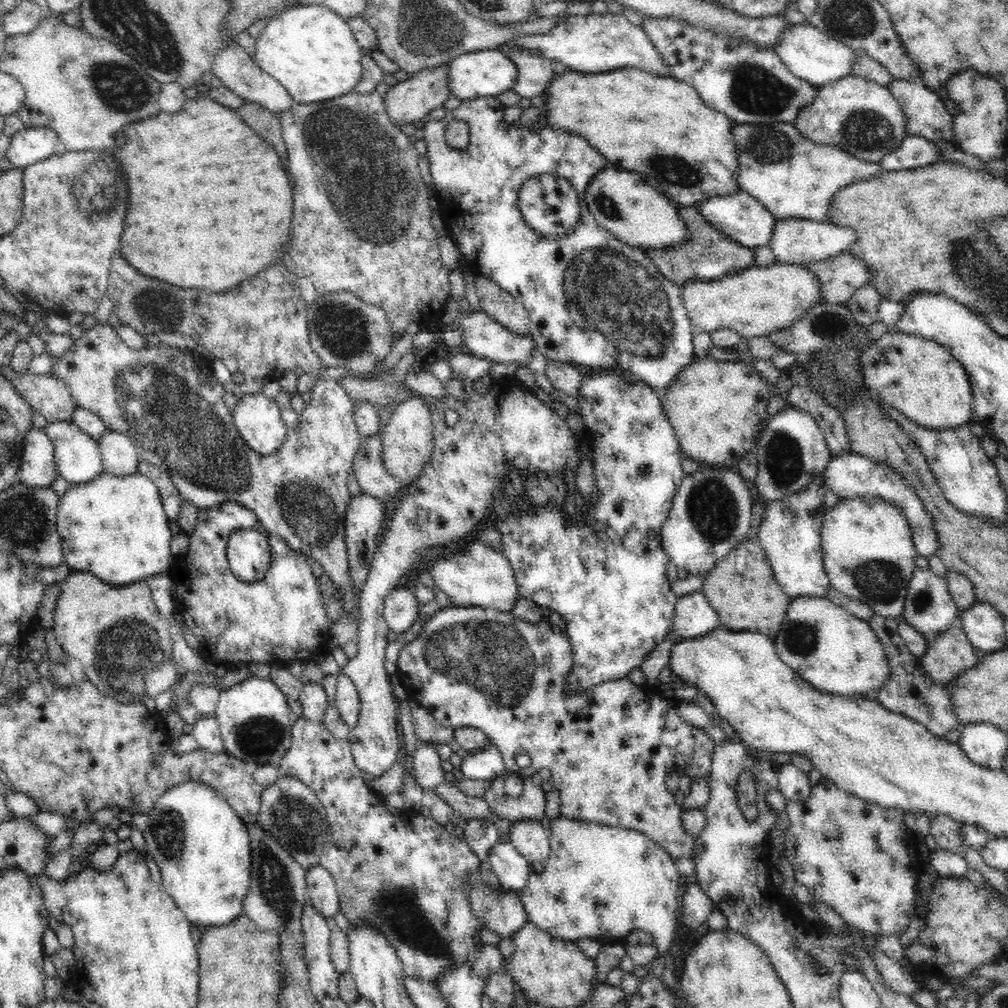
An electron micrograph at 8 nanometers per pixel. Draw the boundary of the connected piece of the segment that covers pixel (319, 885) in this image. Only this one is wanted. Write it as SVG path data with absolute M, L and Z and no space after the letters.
M319 864L306 872L309 903L326 918L335 917L341 910L334 876Z

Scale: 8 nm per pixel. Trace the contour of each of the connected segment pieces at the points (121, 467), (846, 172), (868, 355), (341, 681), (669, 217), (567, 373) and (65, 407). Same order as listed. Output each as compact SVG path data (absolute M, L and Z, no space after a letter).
M106 429L98 441L105 473L128 476L138 471L139 447L127 434Z
M792 123L738 124L736 140L740 140L740 186L739 190L756 197L777 220L810 219L826 221L832 218L832 200L837 192L856 181L875 178L884 172L882 164L860 160L838 144L816 144L803 136Z
M890 332L868 345L858 358L861 378L869 390L908 420L931 429L962 427L974 422L970 376L960 360L938 341L918 333Z
M340 672L337 677L335 705L346 726L353 729L358 724L361 700L355 684L346 673Z
M608 166L591 180L585 192L584 206L594 215L598 226L610 231L622 243L641 250L662 251L692 240L678 204L668 196L668 193L660 195L639 172Z
M550 360L543 373L554 389L563 390L566 395L578 398L584 380L583 372L580 366Z
M26 373L12 383L30 401L34 412L44 416L49 423L72 420L78 404L71 395L70 385L62 377L52 373Z

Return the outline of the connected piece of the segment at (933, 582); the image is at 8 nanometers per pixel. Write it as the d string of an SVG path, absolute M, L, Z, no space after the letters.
M916 568L912 574L911 584L907 592L907 606L904 608L902 620L911 624L927 637L940 635L954 626L959 626L960 608L956 605L947 581L929 569Z

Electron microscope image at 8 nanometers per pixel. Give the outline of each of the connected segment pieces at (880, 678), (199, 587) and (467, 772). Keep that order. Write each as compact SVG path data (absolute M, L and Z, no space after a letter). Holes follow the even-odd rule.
M827 598L792 599L783 626L773 641L782 661L824 694L871 698L892 678L886 648L871 625Z
M225 501L210 509L197 510L198 522L194 532L189 535L190 546L181 558L183 577L175 578L175 604L192 634L202 644L206 654L214 662L263 662L269 665L286 666L292 660L302 663L312 660L314 650L326 648L322 644L328 639L330 620L326 618L324 602L318 592L318 582L312 576L311 560L300 551L288 547L278 536L269 534L255 513L235 501ZM255 529L268 538L272 560L266 578L256 582L244 582L231 570L227 559L230 536L238 530Z
M492 741L469 753L461 764L463 776L470 780L494 780L504 769L503 756Z

